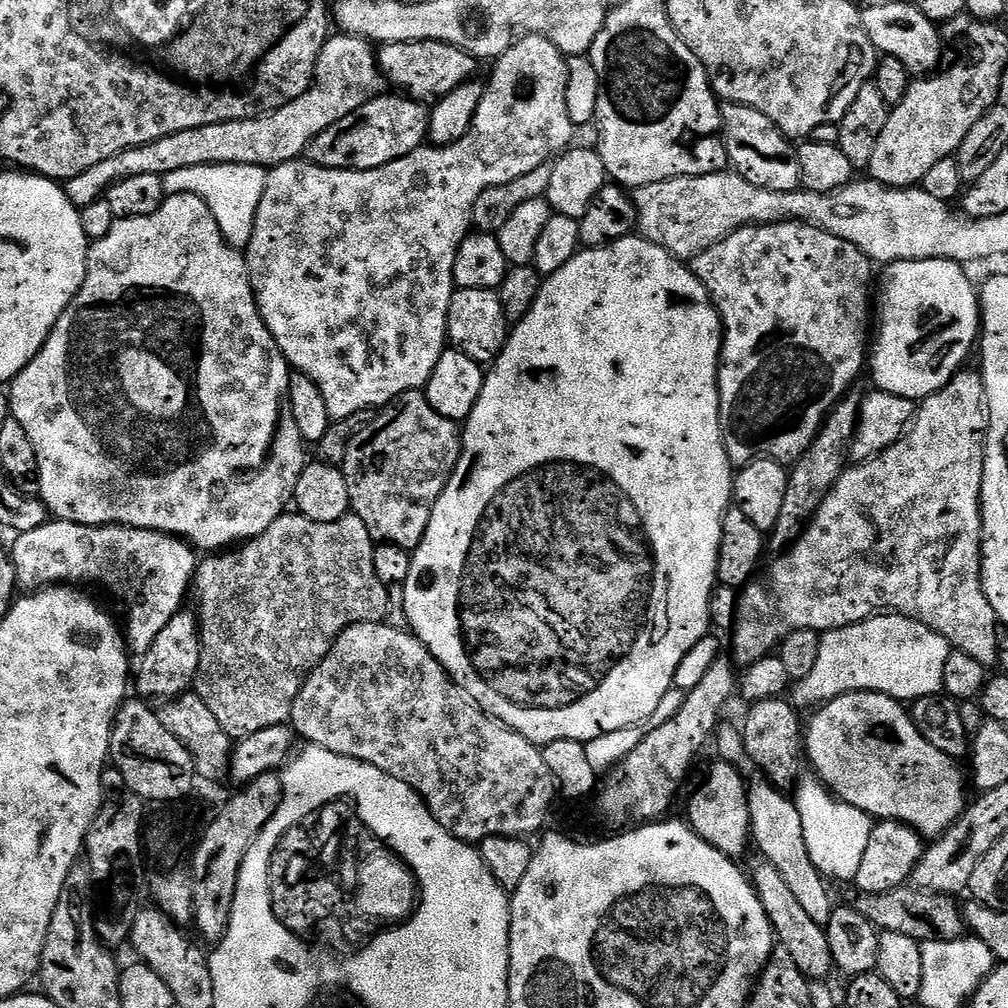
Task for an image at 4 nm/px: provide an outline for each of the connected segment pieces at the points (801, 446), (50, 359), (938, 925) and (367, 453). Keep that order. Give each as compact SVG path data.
M780 220L777 224L749 224L731 232L726 238L719 240L714 246L702 250L690 261L692 273L704 284L704 289L712 295L712 302L720 314L723 328L722 347L720 349L720 433L729 460L733 465L743 466L752 460L776 460L779 464L791 466L802 458L802 454L814 442L820 432L828 411L839 400L848 395L852 384L866 368L866 349L870 344L868 334L868 287L872 284L873 261L869 260L858 246L830 234L826 230L816 228L812 224L803 224L800 220Z
M176 192L169 195L164 201L164 205L154 214L143 216L142 218L126 218L125 220L116 220L114 226L110 226L110 234L106 238L98 238L91 241L88 250L88 269L86 270L86 282L82 282L82 290L66 306L62 318L54 326L54 330L46 338L42 350L34 359L27 364L19 374L12 379L8 400L12 403L11 419L22 422L26 435L30 437L30 443L34 446L34 454L38 454L38 482L40 483L39 499L44 501L48 507L49 513L57 520L66 522L78 522L82 526L106 526L107 524L117 524L127 528L141 528L142 530L154 530L155 532L164 532L167 536L179 536L188 541L193 549L208 548L204 550L224 550L229 546L239 545L241 542L252 540L256 536L268 529L279 516L285 515L284 508L293 503L298 486L298 478L302 474L306 463L304 451L306 445L304 440L298 434L298 426L294 422L294 414L290 410L288 401L288 377L290 375L290 365L284 356L280 353L280 347L276 339L270 334L266 322L256 305L256 295L252 289L252 279L248 277L248 261L245 253L241 249L233 248L228 243L227 238L222 234L214 214L210 214L210 206L202 202L189 192Z
M905 886L882 894L860 894L857 897L854 906L880 932L906 934L906 938L921 942L947 942L965 935L966 925L961 905L956 905L957 901L946 894Z
M420 390L384 405L372 421L353 434L342 471L346 490L350 490L351 515L366 522L373 541L409 550L422 542L430 514L456 469L461 443L461 425L442 418Z

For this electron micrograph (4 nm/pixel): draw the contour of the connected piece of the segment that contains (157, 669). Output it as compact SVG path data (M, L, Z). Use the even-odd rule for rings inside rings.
M188 610L180 611L177 616L166 622L162 634L154 638L154 646L142 653L140 673L135 673L134 688L141 697L161 696L167 702L175 697L183 696L193 687L200 669L200 626L195 615Z

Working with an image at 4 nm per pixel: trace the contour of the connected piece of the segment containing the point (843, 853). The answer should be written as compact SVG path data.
M819 782L802 784L799 785L800 793L795 794L794 801L801 812L811 862L824 878L833 876L836 880L855 881L862 854L866 850L866 842L870 842L873 817L858 810L853 804L844 803Z

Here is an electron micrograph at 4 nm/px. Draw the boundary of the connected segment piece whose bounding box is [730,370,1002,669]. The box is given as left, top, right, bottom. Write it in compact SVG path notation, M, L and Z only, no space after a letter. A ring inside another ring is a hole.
M961 370L956 373L948 384L942 386L936 393L919 401L916 415L908 425L907 432L898 438L885 452L872 457L867 462L856 462L845 467L838 478L838 482L822 498L822 506L818 506L815 516L812 517L807 528L801 532L800 537L783 554L775 557L772 569L768 572L768 585L752 582L739 593L736 605L736 623L731 629L732 653L731 659L741 669L749 668L764 656L771 656L780 647L780 642L785 640L794 630L814 630L821 634L833 632L846 626L860 624L872 616L880 613L909 616L922 626L937 632L953 649L968 654L975 662L985 666L995 665L1000 658L1002 643L1000 643L1001 625L994 614L994 606L990 606L990 598L984 593L984 583L980 573L982 559L982 545L984 543L984 523L980 513L980 495L982 494L982 474L984 473L984 437L986 435L986 397L984 383L979 371Z

